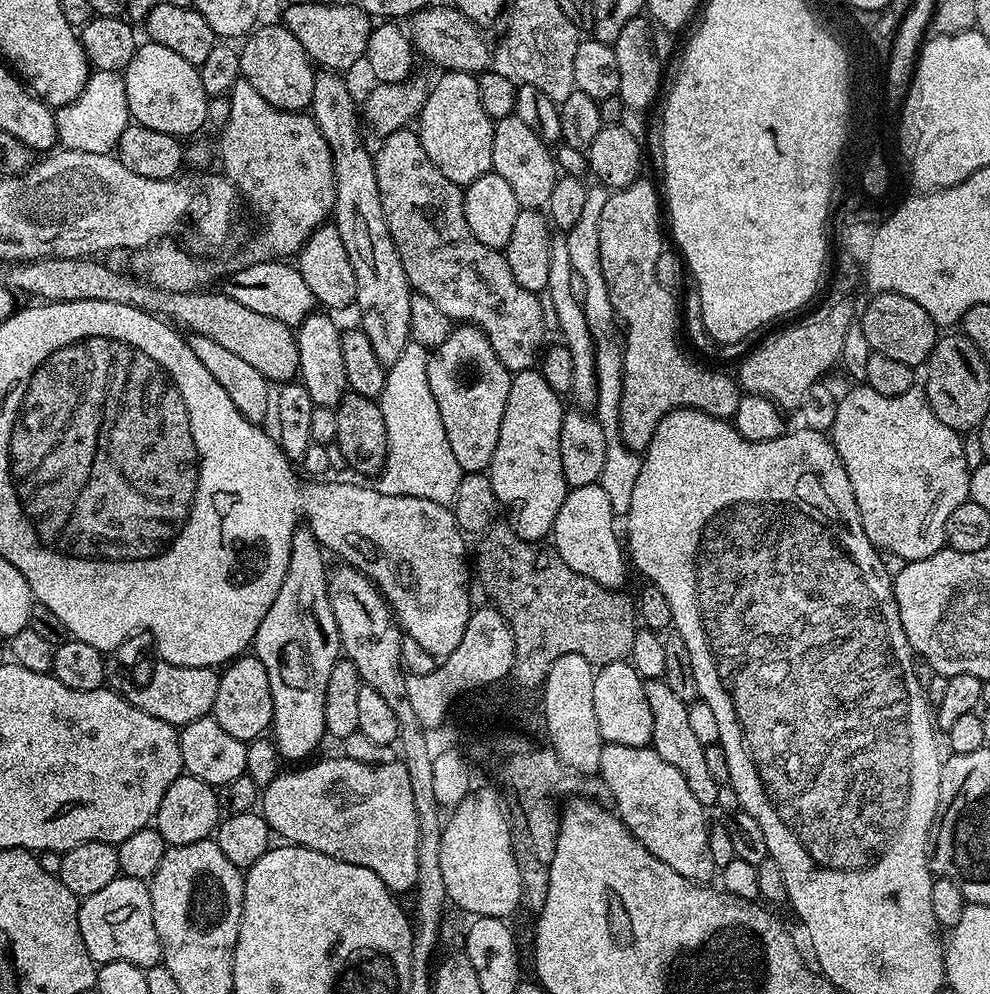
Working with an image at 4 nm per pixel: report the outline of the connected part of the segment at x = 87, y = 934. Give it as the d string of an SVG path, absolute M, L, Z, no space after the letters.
M123 874L98 894L83 897L78 914L82 942L97 965L128 962L142 969L155 968L161 963L162 953L158 930L154 930L154 910L150 902L148 884Z

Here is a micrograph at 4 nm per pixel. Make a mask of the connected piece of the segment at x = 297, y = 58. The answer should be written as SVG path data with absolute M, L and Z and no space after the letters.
M283 23L257 27L243 44L244 48L239 49L240 75L254 86L254 90L258 90L258 94L262 94L262 98L266 98L266 102L270 102L270 106L287 112L311 109L317 69L306 50L302 50L302 42L298 42Z

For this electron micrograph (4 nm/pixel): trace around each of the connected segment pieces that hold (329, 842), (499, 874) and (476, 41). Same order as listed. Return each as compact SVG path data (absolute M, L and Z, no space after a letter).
M343 754L332 756L329 760L320 760L317 764L312 763L308 762L303 766L293 767L296 768L293 772L281 771L269 785L262 789L262 799L259 801L258 808L264 817L264 821L268 823L268 827L281 841L297 844L300 848L318 850L330 858L338 858L342 862L350 862L354 866L366 866L366 870L374 870L374 874L378 874L378 878L382 878L382 882L394 894L411 893L415 889L416 879L418 878L418 838L420 831L418 830L418 810L414 810L414 790L410 790L410 774L407 766L403 762L395 764L356 762Z
M473 787L471 792L456 805L452 816L443 821L440 834L440 865L442 866L442 882L446 882L448 899L457 904L464 912L472 912L477 916L511 917L511 912L522 904L522 889L518 862L512 849L514 831L510 823L509 813L506 811L505 801L501 793L492 788Z
M429 6L411 17L410 39L412 47L428 60L433 60L440 70L450 72L470 72L479 74L489 67L488 59L492 52L488 49L488 40L483 36L481 25L470 22L455 6L435 8Z

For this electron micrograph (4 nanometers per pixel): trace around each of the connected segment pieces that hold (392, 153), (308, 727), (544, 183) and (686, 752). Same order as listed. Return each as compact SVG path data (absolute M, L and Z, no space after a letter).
M411 127L399 128L397 132L383 137L379 144L380 149L375 149L374 159L382 214L386 214L386 226L390 230L390 238L394 238L398 258L402 258L402 270L406 270L409 285L434 302L451 321L474 324L482 329L490 346L494 346L494 354L498 354L498 362L502 362L508 372L515 374L535 369L537 353L546 344L546 329L537 293L522 290L522 286L514 282L514 274L510 274L510 266L501 249L482 246L482 242L470 234L464 213L464 188L450 182L450 178L430 162L430 154L422 150L419 135Z
M301 526L296 529L290 554L292 557L286 578L282 578L282 590L278 590L274 606L266 610L266 618L262 618L262 626L256 631L254 654L262 666L266 666L270 678L270 739L285 761L304 762L319 746L320 739L325 739L326 682L330 682L330 670L334 670L337 660L341 659L342 649L334 610L330 610L329 569L324 568L325 553L311 528Z
M514 114L495 121L492 130L492 171L502 178L510 190L514 190L514 198L518 198L521 208L543 209L550 202L550 194L554 190L554 182L558 179L558 167L553 149L544 143L542 138L522 118Z
M662 678L645 679L644 689L646 690L646 702L650 702L650 718L654 718L650 747L658 754L662 754L662 758L666 758L670 766L675 766L678 774L682 774L682 778L686 778L686 786L690 786L690 794L694 794L694 798L698 798L700 804L715 805L721 785L716 784L714 778L710 778L704 745L698 742L697 736L690 730L689 705L684 704L682 698L677 698L674 690L670 690L670 686L666 686Z

